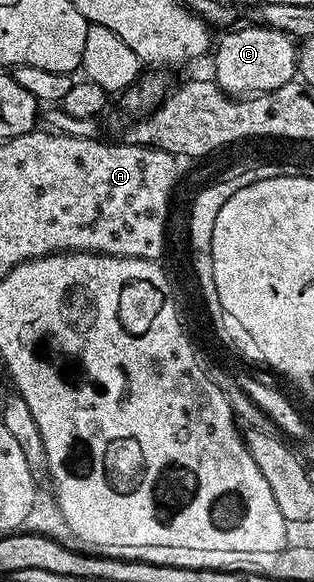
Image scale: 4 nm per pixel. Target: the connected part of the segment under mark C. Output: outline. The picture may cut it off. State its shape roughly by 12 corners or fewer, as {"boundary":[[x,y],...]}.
{"boundary":[[255,22],[215,41],[216,85],[243,98],[298,76],[293,37]]}

